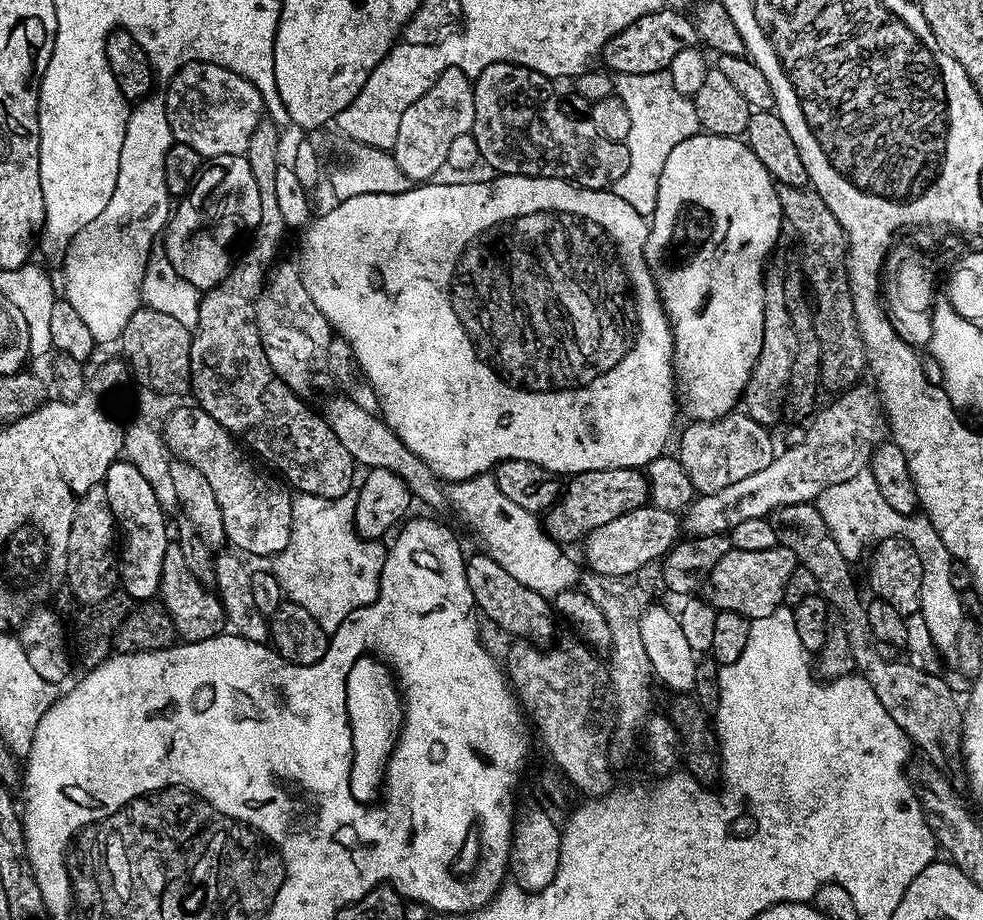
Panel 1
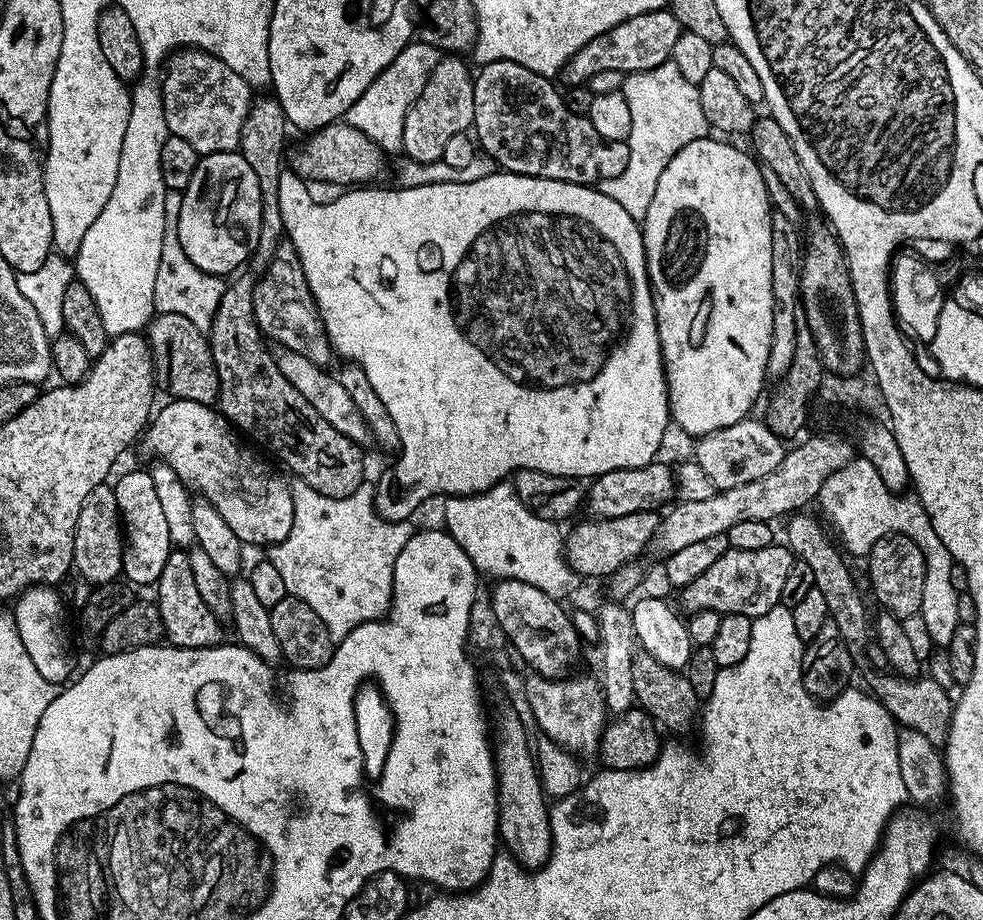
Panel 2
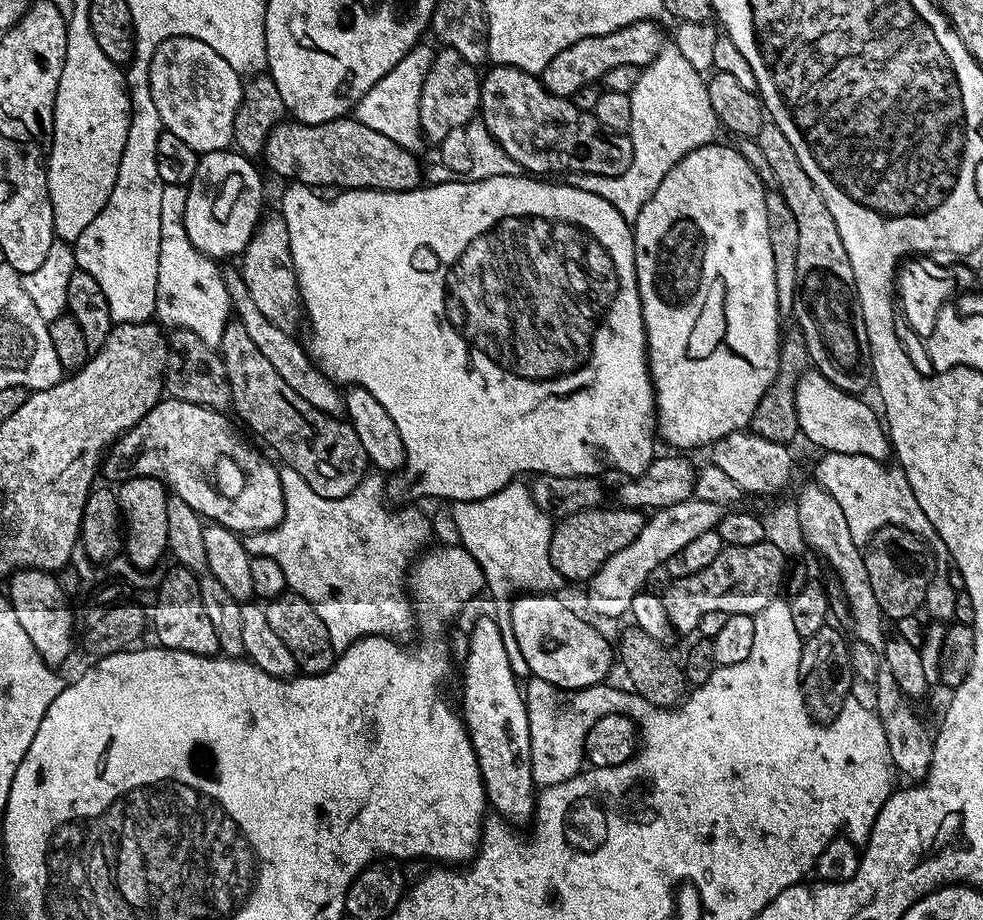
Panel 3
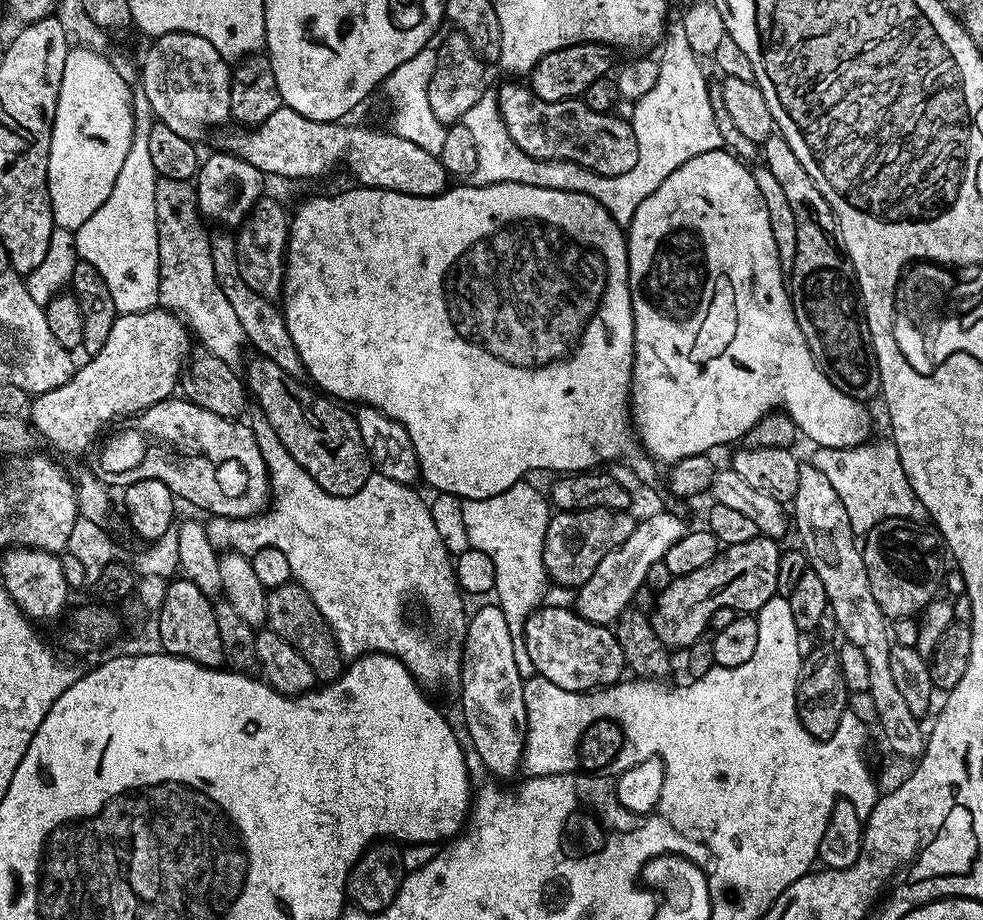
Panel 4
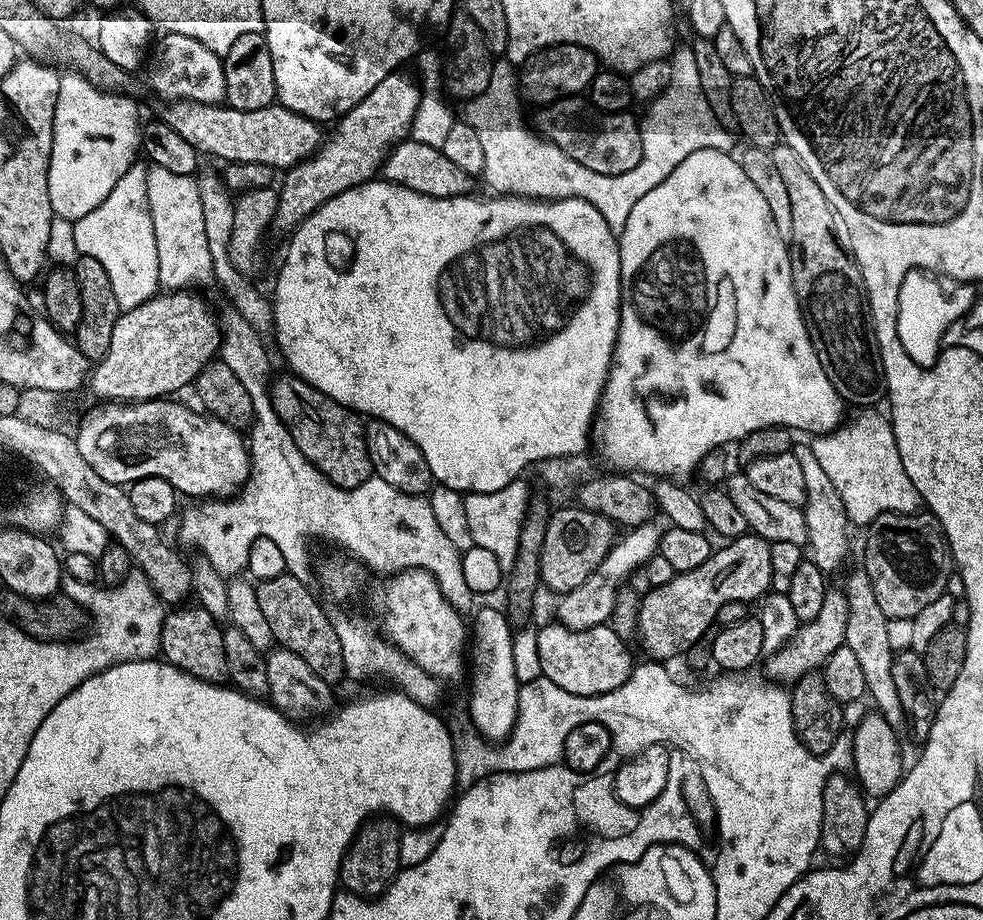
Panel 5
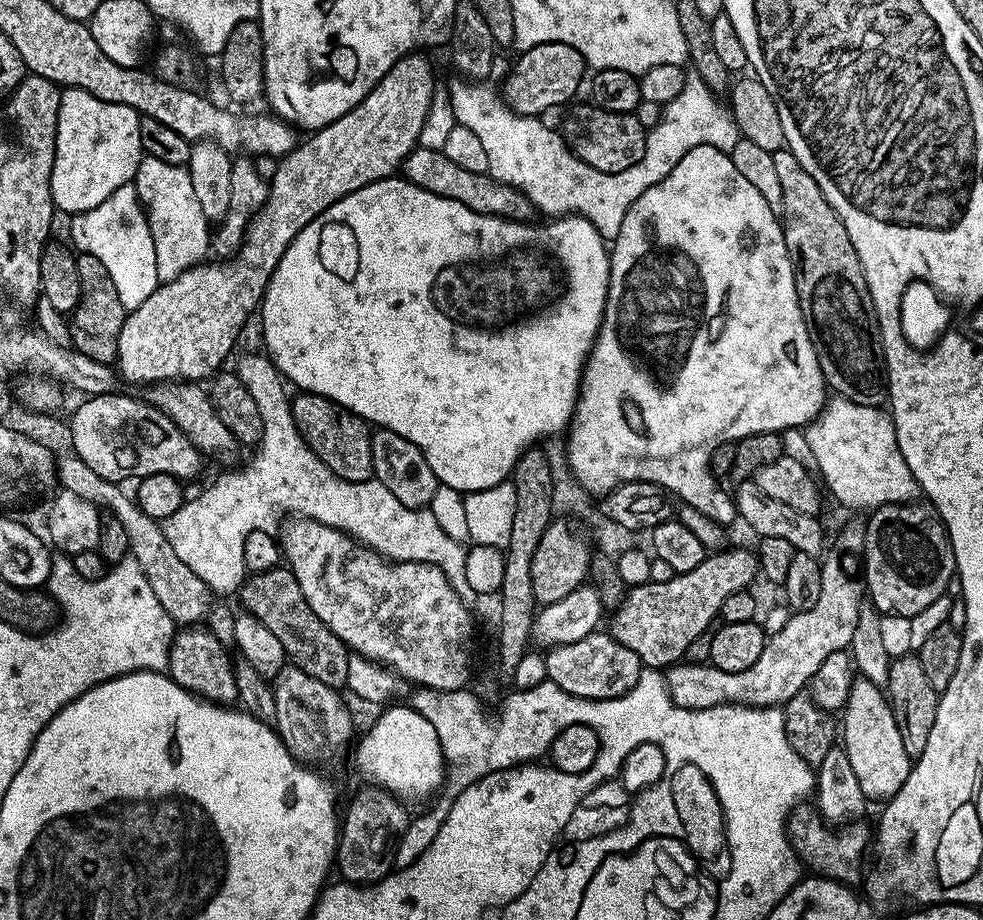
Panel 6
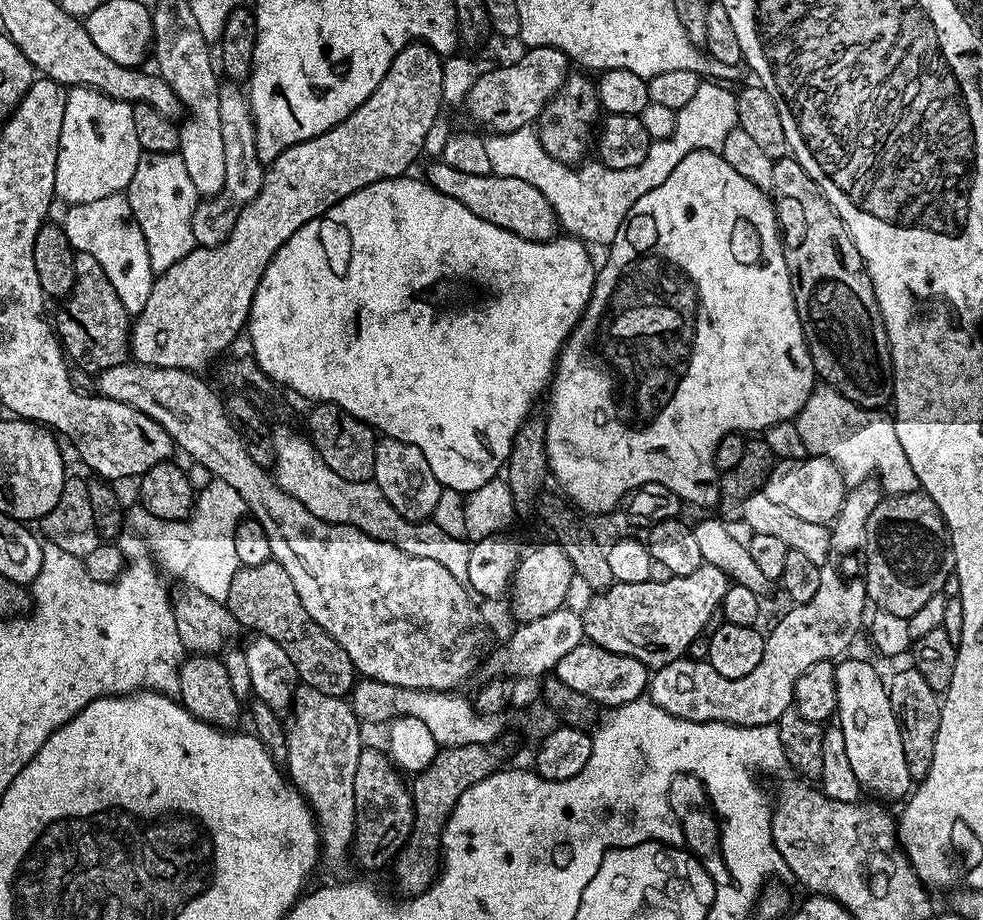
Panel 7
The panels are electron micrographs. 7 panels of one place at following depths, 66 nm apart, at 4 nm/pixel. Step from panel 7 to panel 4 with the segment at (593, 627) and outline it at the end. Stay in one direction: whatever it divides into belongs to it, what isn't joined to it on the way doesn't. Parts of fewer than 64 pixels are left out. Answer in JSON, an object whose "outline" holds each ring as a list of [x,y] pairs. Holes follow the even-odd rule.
{"outline":[[[758,535],[750,542],[727,545],[717,551],[716,557],[694,574],[677,576],[666,590],[655,597],[650,611],[654,634],[669,650],[687,650],[701,635],[709,631],[714,610],[732,607],[737,614],[754,614],[763,604],[776,595],[778,562],[781,545],[770,536]]]}

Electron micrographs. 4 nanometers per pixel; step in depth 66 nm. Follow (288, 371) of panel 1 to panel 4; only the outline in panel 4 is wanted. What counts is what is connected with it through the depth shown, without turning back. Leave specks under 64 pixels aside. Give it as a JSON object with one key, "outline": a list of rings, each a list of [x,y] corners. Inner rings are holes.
{"outline":[[[261,198],[253,206],[252,211],[239,225],[236,237],[236,253],[238,254],[238,270],[242,270],[242,278],[250,290],[262,294],[267,300],[275,301],[284,291],[284,266],[288,250],[288,229],[290,227],[289,209],[284,209],[276,200]]]}

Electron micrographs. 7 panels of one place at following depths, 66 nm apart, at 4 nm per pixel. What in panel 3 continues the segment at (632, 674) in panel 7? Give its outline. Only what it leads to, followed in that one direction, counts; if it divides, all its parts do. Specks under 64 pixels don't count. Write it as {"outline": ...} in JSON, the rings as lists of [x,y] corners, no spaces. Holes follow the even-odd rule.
{"outline":[[[520,594],[511,601],[512,613],[506,616],[513,628],[513,638],[529,667],[531,675],[553,685],[557,690],[577,690],[603,684],[609,679],[608,671],[614,668],[614,648],[592,624],[587,624],[568,604],[563,604],[556,594]]]}

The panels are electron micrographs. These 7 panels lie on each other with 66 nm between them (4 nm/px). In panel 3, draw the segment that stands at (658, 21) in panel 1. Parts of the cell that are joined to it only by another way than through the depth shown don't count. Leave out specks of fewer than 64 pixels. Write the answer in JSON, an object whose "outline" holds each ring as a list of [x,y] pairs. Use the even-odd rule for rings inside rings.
{"outline":[[[639,20],[610,34],[587,36],[574,42],[574,46],[566,46],[562,54],[554,54],[554,58],[550,58],[550,66],[543,70],[545,90],[553,92],[555,96],[570,98],[582,90],[582,86],[603,81],[607,72],[618,66],[634,66],[638,69],[647,67],[654,62],[666,41],[666,35],[658,25],[656,20]]]}

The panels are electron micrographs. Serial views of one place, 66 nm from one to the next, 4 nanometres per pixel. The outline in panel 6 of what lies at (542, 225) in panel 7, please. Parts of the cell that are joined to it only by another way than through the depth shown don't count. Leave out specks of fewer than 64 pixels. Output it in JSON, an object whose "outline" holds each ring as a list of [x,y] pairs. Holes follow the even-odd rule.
{"outline":[[[417,147],[404,159],[402,165],[403,179],[409,180],[422,190],[430,190],[430,194],[438,194],[442,198],[450,198],[454,202],[462,202],[470,210],[487,216],[501,216],[503,220],[519,220],[528,222],[533,219],[534,209],[531,202],[516,188],[508,184],[499,184],[488,172],[462,170],[450,158],[446,158],[443,150],[430,150]]]}

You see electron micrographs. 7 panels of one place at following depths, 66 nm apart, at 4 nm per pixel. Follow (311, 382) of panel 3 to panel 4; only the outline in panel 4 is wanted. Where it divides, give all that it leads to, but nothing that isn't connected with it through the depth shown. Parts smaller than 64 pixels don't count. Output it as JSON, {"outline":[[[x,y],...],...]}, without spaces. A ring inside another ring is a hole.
{"outline":[[[218,230],[222,232],[211,233],[210,254],[214,262],[214,278],[218,278],[218,286],[222,286],[222,294],[226,294],[226,298],[230,301],[230,306],[234,309],[234,315],[238,318],[238,323],[244,331],[245,341],[249,345],[256,347],[255,351],[259,355],[264,356],[270,362],[274,362],[278,366],[282,366],[282,370],[290,377],[300,378],[305,375],[302,366],[302,358],[298,358],[298,350],[294,350],[294,340],[290,338],[290,330],[286,330],[286,322],[284,321],[284,313],[273,301],[267,300],[262,294],[250,290],[250,286],[246,286],[246,281],[242,278],[242,270],[238,270],[238,254],[236,253],[236,237],[231,231]]]}

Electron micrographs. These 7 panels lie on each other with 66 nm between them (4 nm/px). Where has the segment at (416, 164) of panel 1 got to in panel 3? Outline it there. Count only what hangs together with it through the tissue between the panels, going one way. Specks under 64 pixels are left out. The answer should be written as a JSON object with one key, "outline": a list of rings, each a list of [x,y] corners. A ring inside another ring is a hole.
{"outline":[[[441,47],[439,51],[433,55],[430,70],[424,75],[420,95],[420,132],[425,141],[432,142],[446,138],[450,130],[465,127],[480,111],[482,76],[477,65],[466,62],[453,48]]]}

